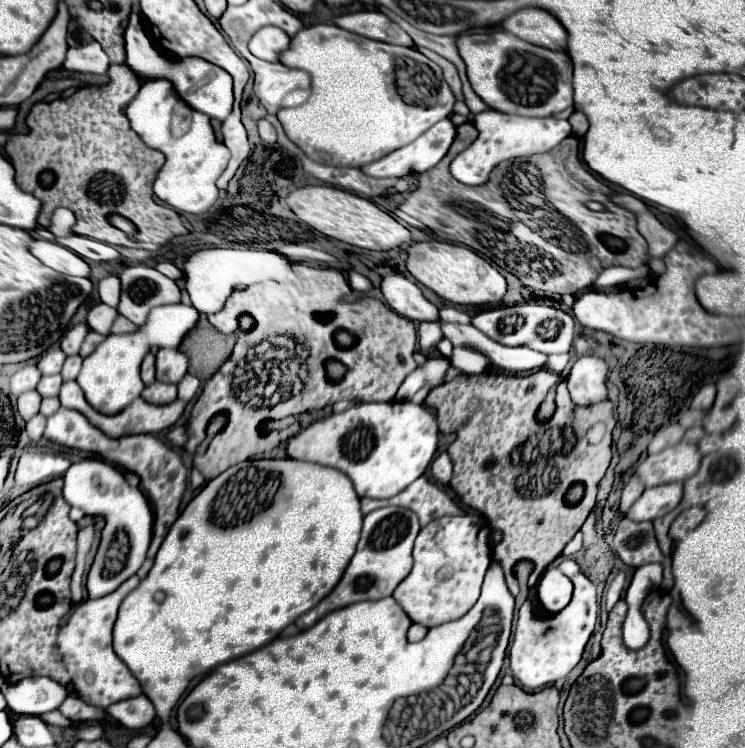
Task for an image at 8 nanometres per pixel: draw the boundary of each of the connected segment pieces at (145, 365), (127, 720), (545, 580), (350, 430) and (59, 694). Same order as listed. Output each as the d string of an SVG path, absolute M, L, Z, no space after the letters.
M146 354L144 362L142 362L142 382L148 386L154 382L154 354Z
M142 694L140 698L130 698L128 702L118 702L106 710L114 720L118 720L124 728L140 732L148 724L154 722L156 710L154 704Z
M558 568L546 570L538 582L538 600L550 612L556 614L568 606L572 598L572 582Z
M392 400L392 402L358 402L356 406L330 414L308 428L300 430L296 436L292 436L286 444L286 454L294 460L306 460L316 462L322 466L330 466L336 470L342 470L354 484L354 490L360 498L392 498L400 494L406 486L410 486L416 478L424 474L428 468L436 448L438 448L438 422L436 414L426 408L424 404L412 404L410 400Z
M24 678L18 684L4 684L8 708L16 714L44 714L56 710L60 700L68 696L68 690L50 678Z

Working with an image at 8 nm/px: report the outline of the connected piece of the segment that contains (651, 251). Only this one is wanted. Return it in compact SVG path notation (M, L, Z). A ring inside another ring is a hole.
M616 194L616 196L612 196L612 200L614 200L616 204L620 204L620 206L624 206L624 208L632 210L632 212L638 216L638 232L640 232L640 234L646 238L646 242L648 242L648 256L650 256L650 260L654 260L654 258L664 258L664 254L670 252L670 250L676 246L678 236L676 236L672 230L668 230L668 228L648 210L648 206L646 206L642 200L638 200L638 198L632 196L632 194Z

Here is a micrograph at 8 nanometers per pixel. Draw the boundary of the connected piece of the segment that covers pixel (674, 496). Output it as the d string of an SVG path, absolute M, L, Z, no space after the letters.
M670 482L654 488L646 488L644 494L634 502L628 518L634 522L656 520L678 506L682 500L682 482Z

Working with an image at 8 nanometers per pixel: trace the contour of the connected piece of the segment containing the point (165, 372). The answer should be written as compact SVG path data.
M160 348L156 354L156 380L178 384L188 372L188 358L176 348Z

